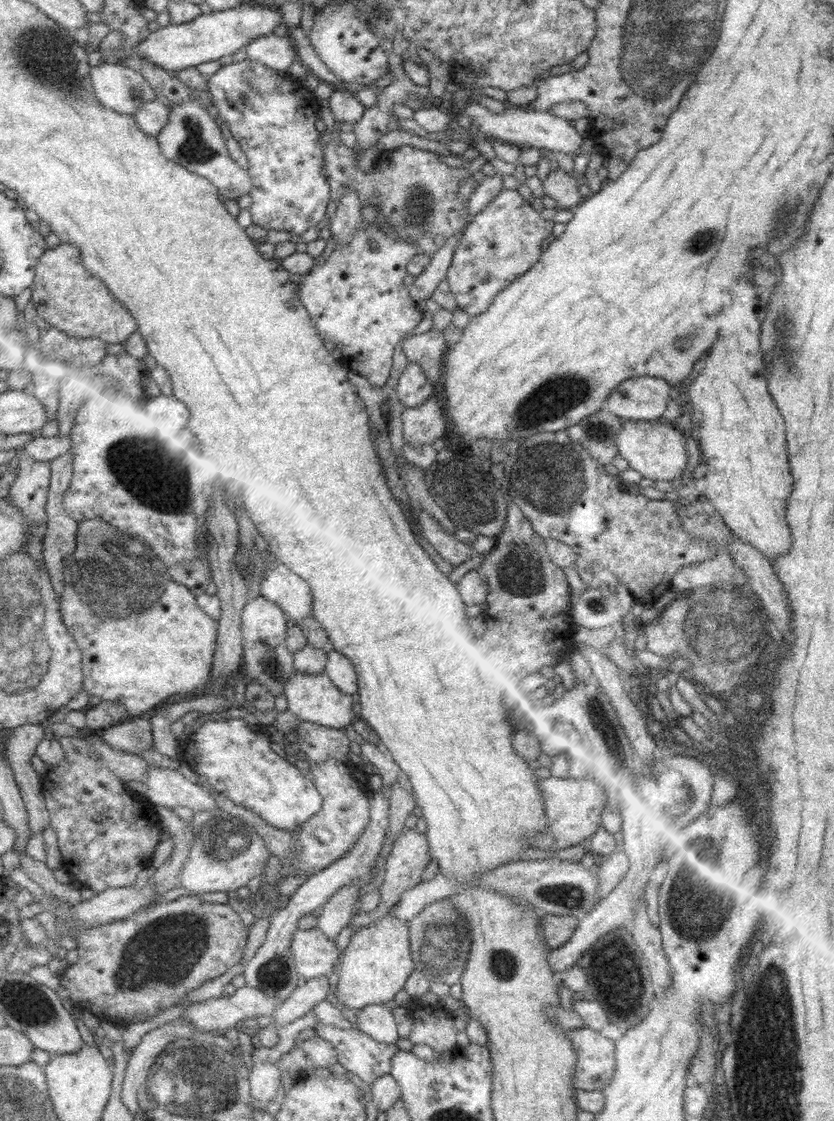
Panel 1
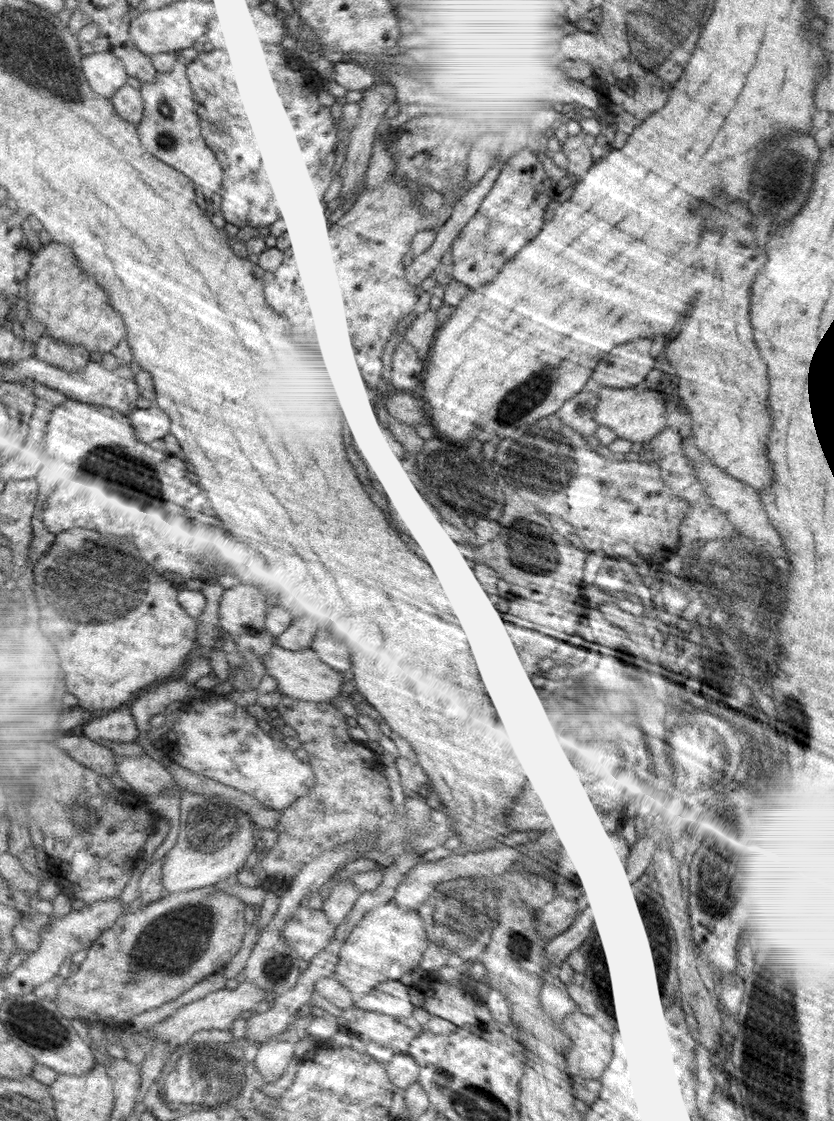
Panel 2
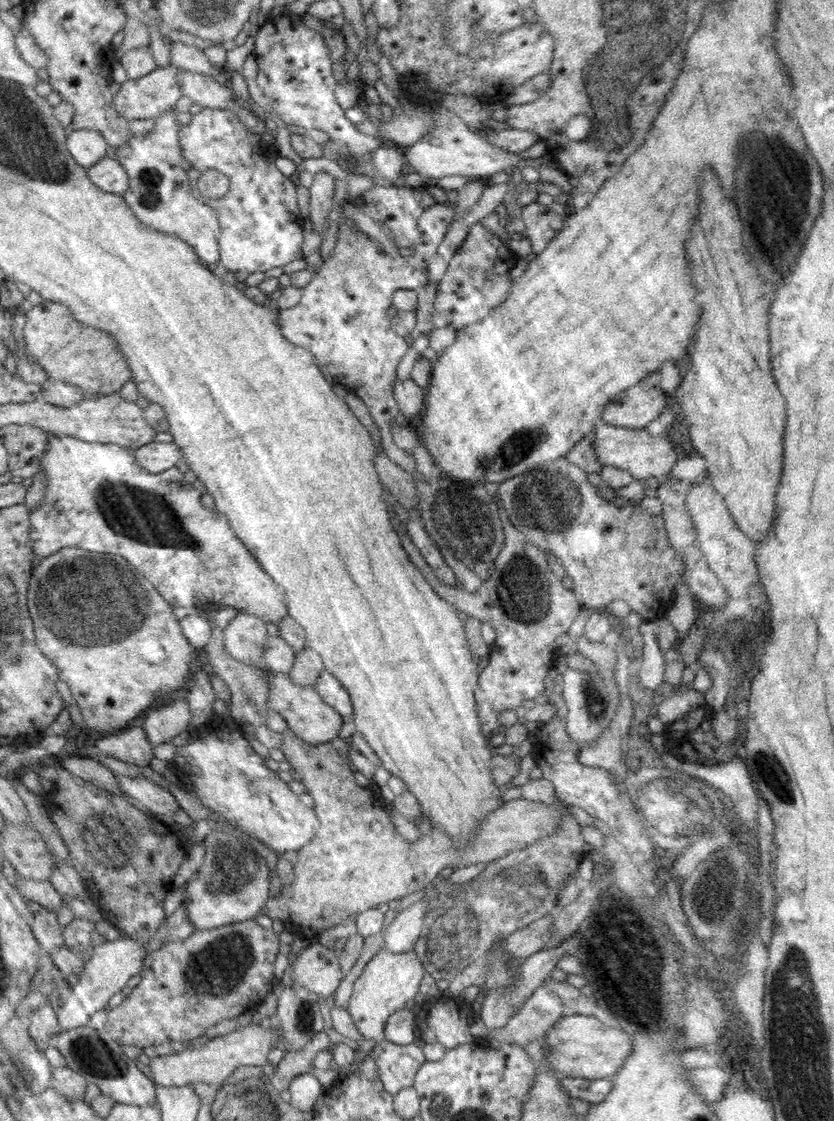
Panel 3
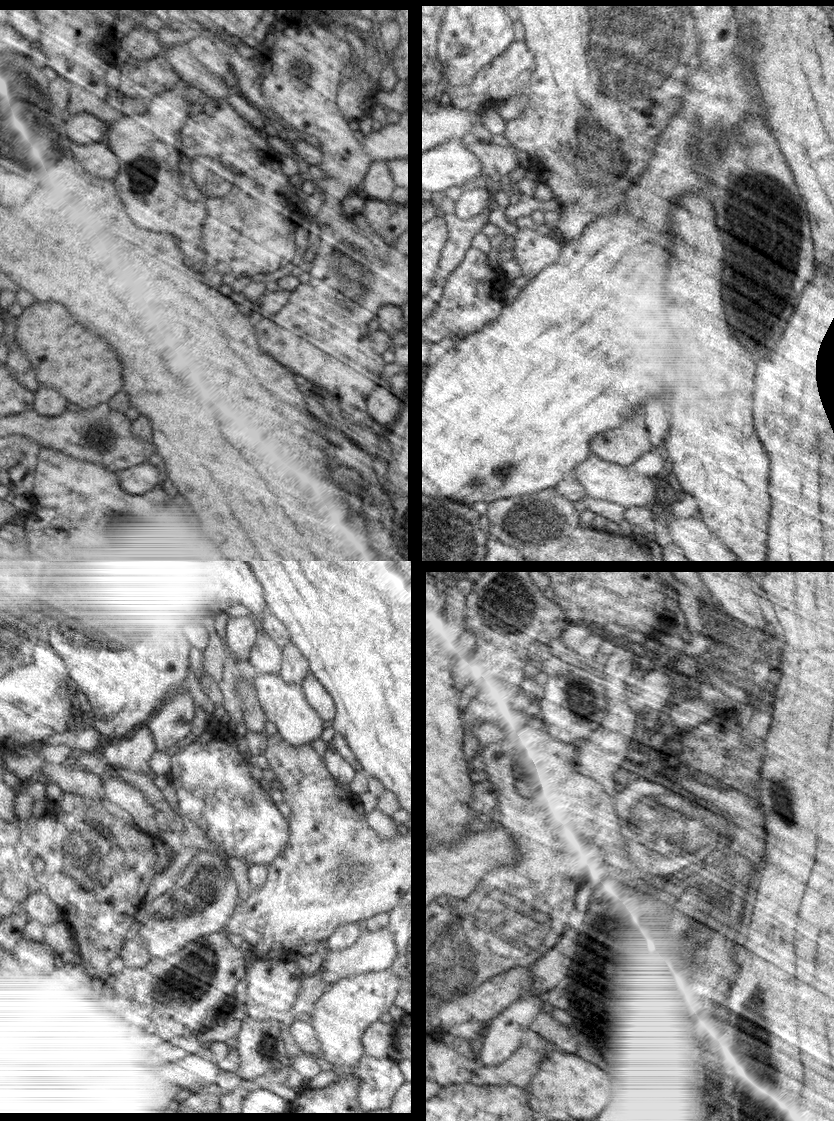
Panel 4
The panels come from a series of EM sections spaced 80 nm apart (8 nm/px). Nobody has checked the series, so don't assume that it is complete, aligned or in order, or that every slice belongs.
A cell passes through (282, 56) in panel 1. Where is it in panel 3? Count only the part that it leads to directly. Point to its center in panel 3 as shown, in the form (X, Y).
(205, 91)

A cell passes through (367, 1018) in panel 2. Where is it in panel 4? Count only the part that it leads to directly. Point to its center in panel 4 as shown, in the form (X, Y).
(379, 1080)

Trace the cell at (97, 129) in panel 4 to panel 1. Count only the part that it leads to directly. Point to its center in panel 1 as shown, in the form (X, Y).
(125, 90)

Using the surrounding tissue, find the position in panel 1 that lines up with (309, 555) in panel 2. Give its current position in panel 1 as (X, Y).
(344, 575)

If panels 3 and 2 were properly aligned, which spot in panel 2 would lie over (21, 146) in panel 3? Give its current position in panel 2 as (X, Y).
(42, 68)

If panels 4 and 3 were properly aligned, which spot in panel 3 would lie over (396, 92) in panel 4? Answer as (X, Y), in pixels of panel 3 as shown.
(399, 80)

